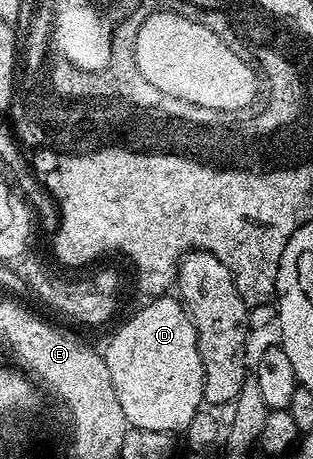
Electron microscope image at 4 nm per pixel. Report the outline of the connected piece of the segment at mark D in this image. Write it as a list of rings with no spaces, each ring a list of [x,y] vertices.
[[[168,301],[150,306],[117,334],[110,353],[116,365],[123,363],[127,376],[123,388],[126,396],[120,407],[125,418],[133,415],[145,429],[172,432],[184,431],[191,424],[203,406],[205,369],[197,347],[197,329],[184,306],[179,308]]]

